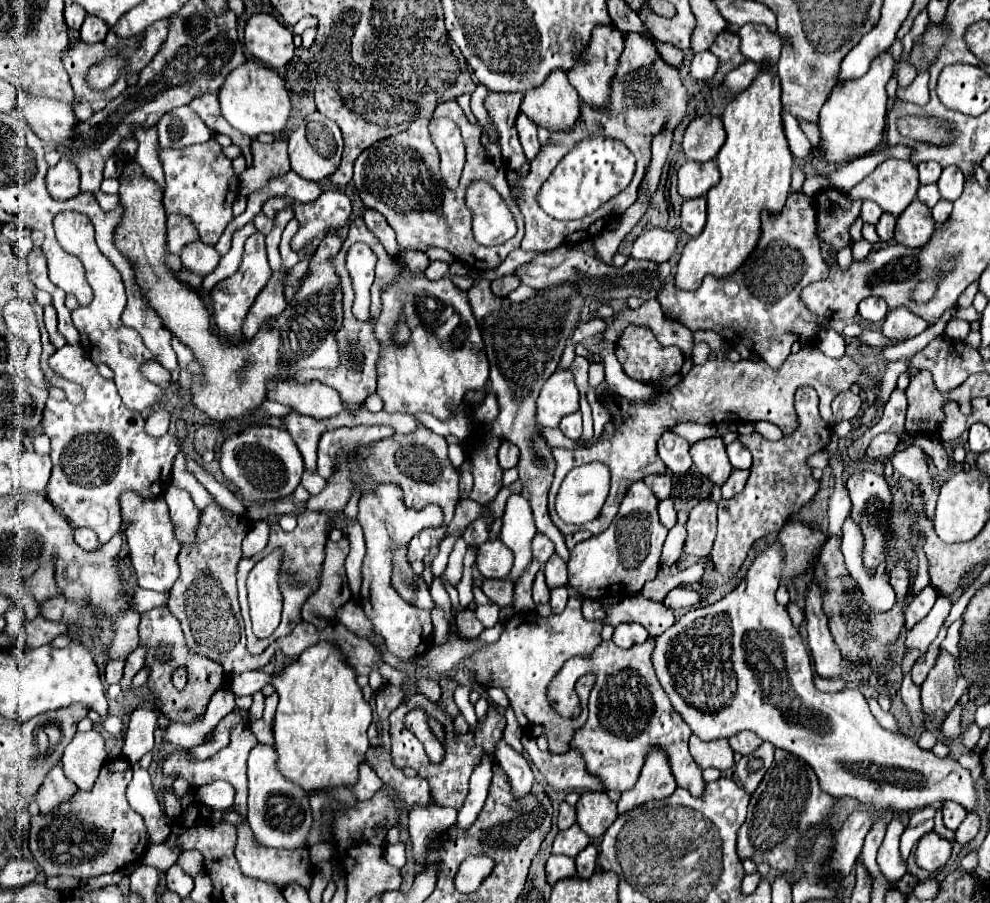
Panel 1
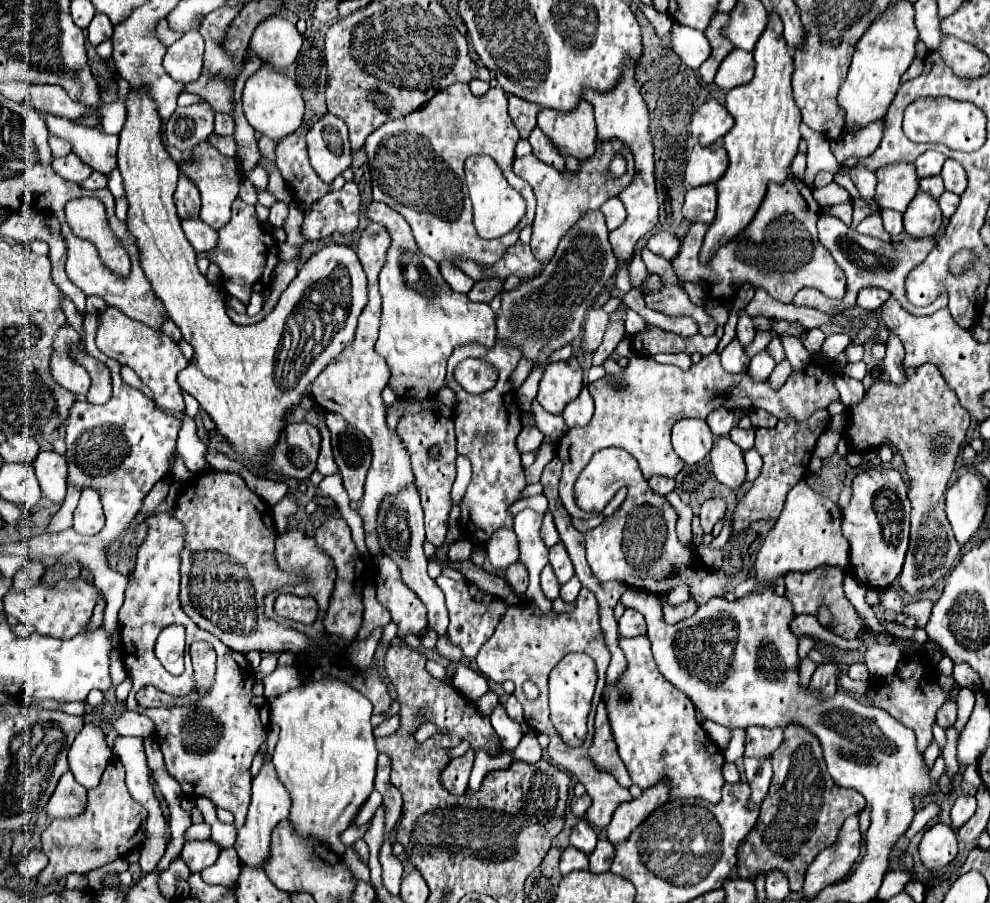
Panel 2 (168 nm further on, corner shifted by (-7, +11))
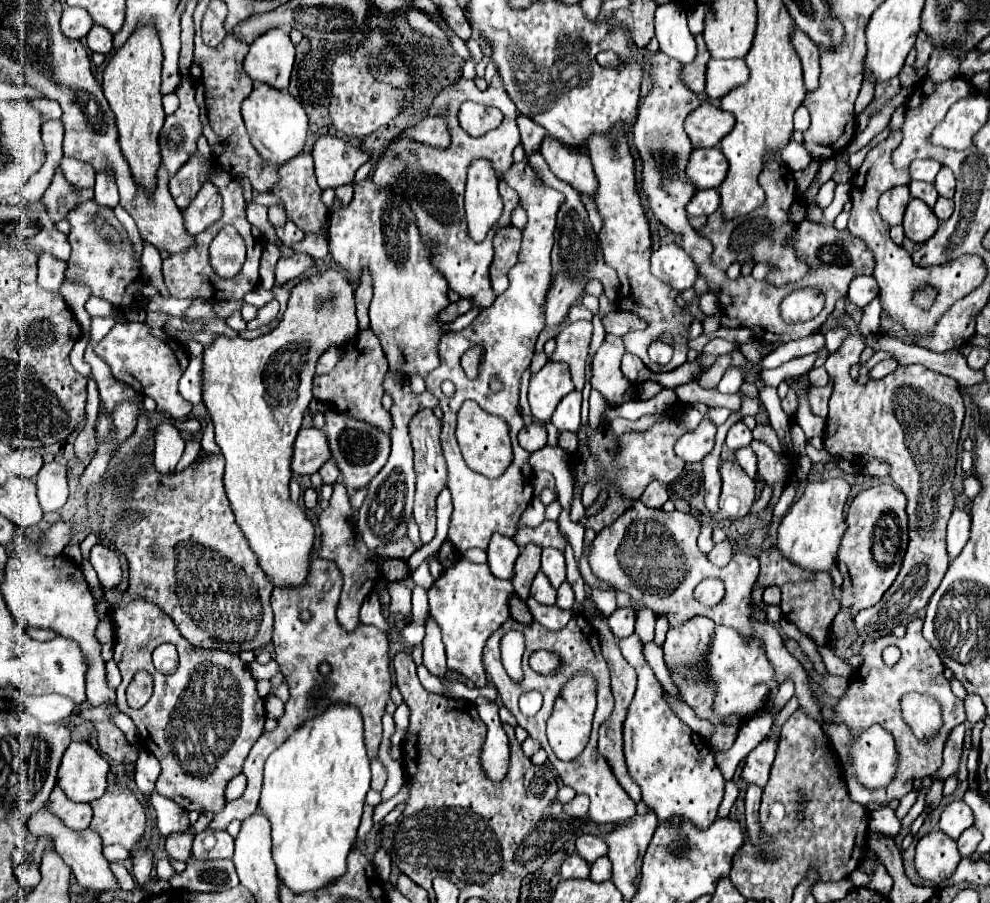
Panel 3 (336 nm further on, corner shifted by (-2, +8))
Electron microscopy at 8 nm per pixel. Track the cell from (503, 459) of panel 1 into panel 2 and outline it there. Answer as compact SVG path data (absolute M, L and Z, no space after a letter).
M524 427L516 439L516 447L520 453L532 453L536 451L544 441L544 435L536 427Z

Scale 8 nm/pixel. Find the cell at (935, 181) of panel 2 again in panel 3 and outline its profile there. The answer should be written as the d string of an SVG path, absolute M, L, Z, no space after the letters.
M913 180L913 182L909 184L909 192L911 192L913 198L919 198L919 200L927 202L929 208L933 208L935 202L937 202L937 198L939 198L935 186L929 184L929 182L915 182L915 180Z

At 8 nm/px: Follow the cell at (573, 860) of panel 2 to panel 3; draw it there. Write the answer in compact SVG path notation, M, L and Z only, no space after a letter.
M573 854L563 862L561 876L563 878L589 878L589 864L579 854Z

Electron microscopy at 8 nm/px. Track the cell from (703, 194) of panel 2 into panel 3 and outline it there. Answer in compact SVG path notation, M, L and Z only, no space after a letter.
M697 190L697 194L693 196L693 200L687 204L687 214L689 216L709 216L719 208L721 200L719 200L719 190Z

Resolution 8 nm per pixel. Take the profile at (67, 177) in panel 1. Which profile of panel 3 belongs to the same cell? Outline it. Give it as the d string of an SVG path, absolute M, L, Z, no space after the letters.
M63 158L61 168L65 172L65 178L77 188L93 188L95 186L95 168L87 162L79 162L75 158Z

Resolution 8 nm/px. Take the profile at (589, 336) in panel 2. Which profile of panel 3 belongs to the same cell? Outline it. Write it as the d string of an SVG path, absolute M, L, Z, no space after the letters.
M579 320L573 324L567 324L561 334L555 338L557 346L555 352L549 356L551 362L565 362L569 364L575 390L583 390L585 378L583 378L583 364L589 350L589 334L593 332L593 326L587 320Z

